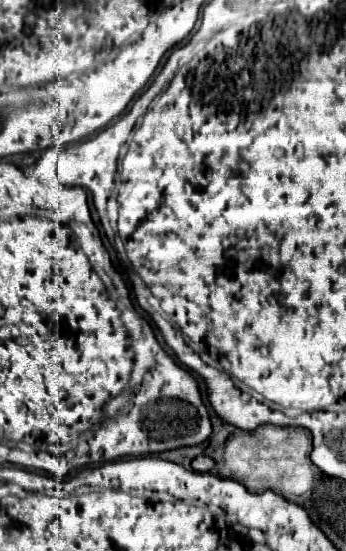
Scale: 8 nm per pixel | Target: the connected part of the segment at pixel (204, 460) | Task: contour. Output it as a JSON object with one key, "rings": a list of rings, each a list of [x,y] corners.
{"rings":[[[198,456],[198,458],[194,458],[194,462],[192,462],[192,468],[196,470],[196,472],[210,472],[212,468],[214,468],[214,460],[210,458],[210,456]]]}

